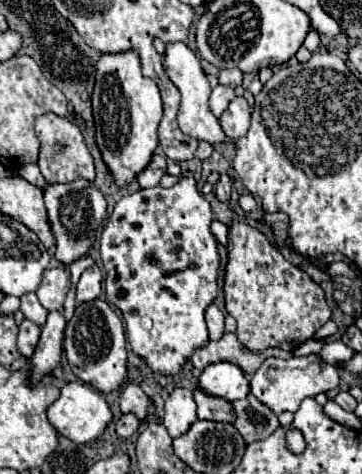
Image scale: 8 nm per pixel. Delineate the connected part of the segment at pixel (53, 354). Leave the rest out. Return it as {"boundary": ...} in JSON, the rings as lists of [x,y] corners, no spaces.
{"boundary":[[[51,310],[47,316],[45,326],[41,328],[41,338],[37,344],[37,350],[31,358],[33,372],[31,380],[41,380],[45,374],[49,374],[61,360],[61,340],[65,330],[65,316],[63,312]]]}

